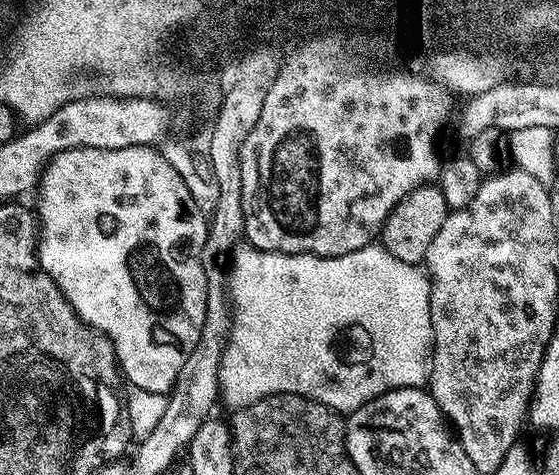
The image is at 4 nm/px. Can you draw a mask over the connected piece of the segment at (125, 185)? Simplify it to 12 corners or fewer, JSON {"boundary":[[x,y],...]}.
{"boundary":[[157,148],[69,149],[36,261],[169,394],[208,217]]}

